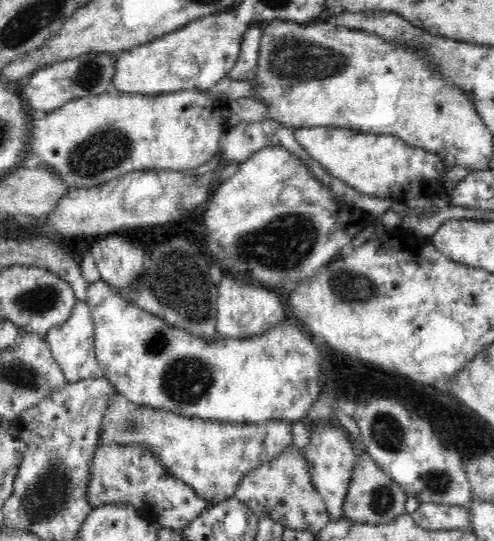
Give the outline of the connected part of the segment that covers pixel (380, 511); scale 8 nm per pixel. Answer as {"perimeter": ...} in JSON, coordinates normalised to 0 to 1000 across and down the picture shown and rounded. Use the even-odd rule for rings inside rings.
{"perimeter":[[[727,835],[704,911],[694,932],[694,956],[739,969],[783,969],[822,948],[824,911],[741,837]]]}

